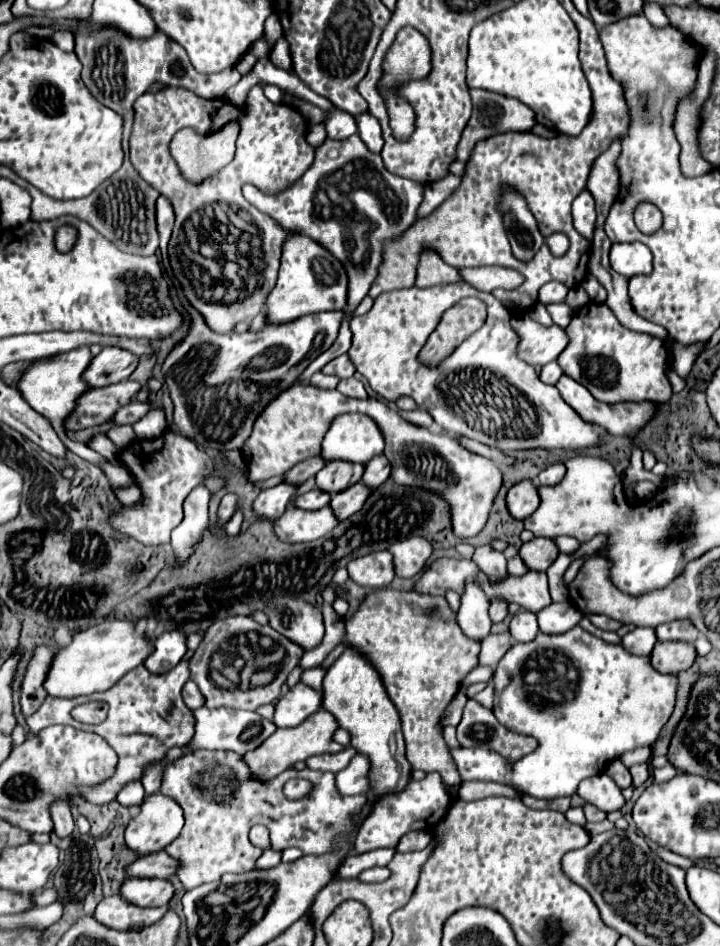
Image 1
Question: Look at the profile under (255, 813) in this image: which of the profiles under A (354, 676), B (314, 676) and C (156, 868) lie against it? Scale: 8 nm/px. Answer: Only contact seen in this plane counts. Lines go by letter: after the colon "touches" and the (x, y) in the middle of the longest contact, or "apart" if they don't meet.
A: touches (364, 805)
B: apart
C: touches (173, 858)

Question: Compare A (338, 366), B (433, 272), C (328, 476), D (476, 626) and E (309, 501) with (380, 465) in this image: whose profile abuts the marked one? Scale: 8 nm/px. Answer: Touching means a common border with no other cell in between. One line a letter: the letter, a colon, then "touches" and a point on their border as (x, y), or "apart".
A: apart
B: apart
C: touches (362, 472)
D: apart
E: apart

